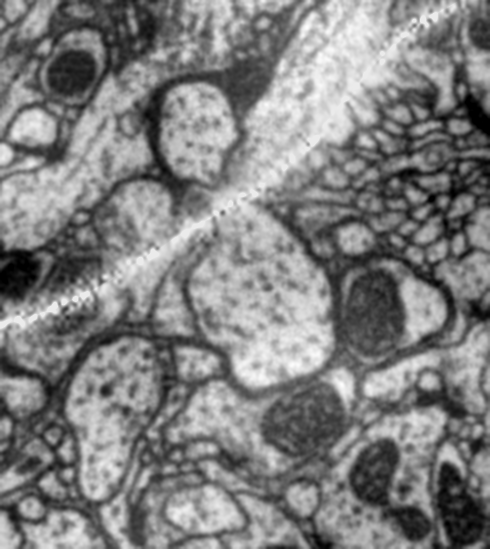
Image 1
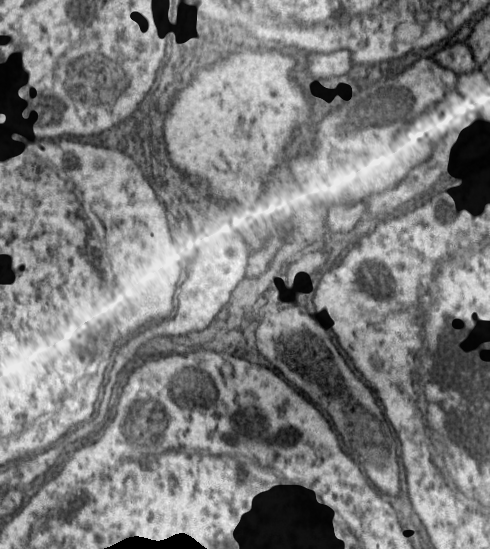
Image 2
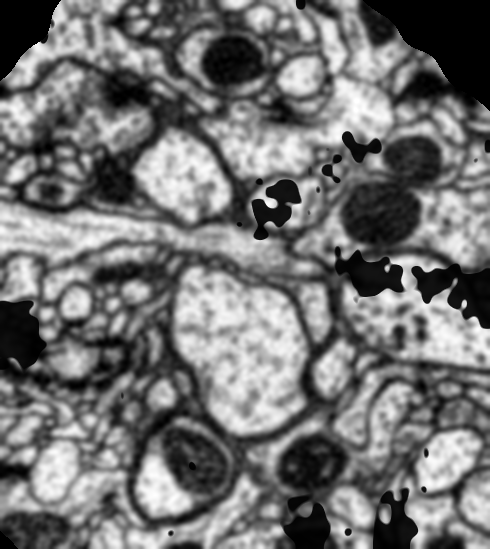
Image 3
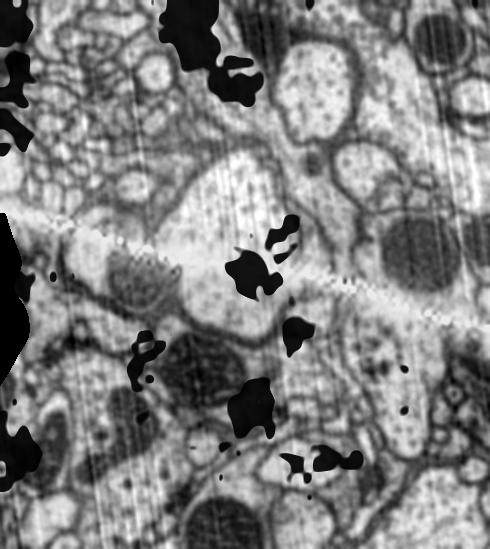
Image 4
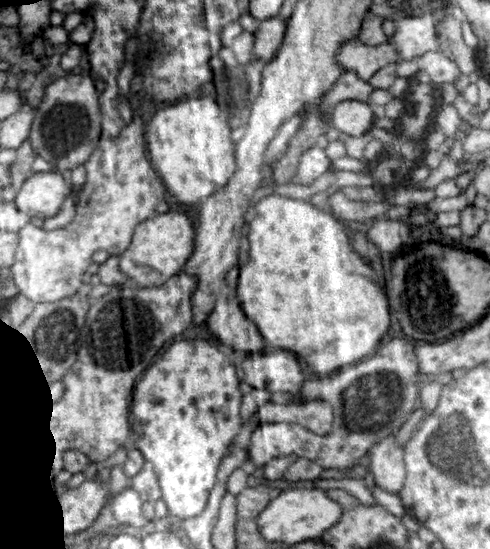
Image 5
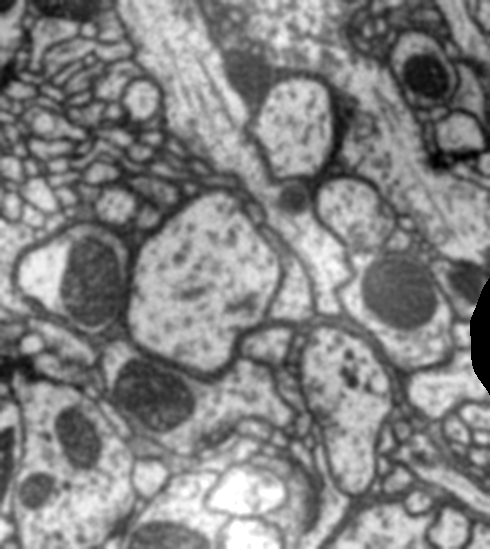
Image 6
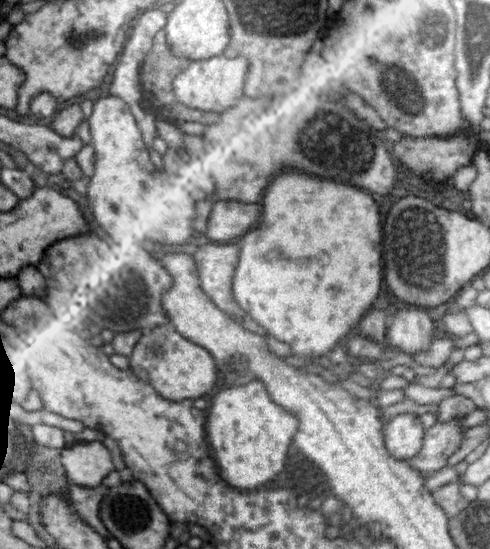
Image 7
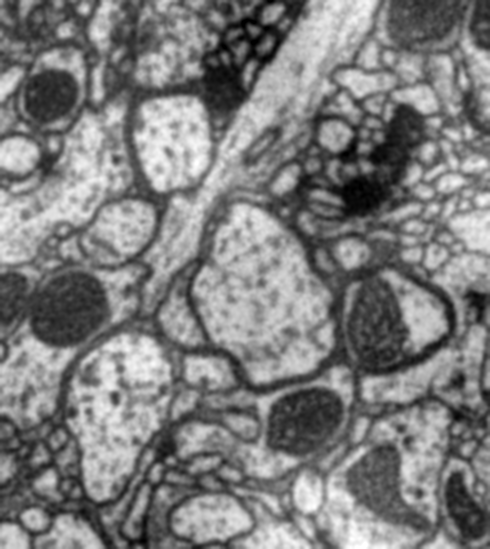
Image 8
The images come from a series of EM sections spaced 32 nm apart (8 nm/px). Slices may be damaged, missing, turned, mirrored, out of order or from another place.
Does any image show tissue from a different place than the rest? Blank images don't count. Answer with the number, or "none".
2

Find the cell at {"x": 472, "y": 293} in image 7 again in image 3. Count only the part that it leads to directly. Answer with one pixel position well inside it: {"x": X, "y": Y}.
{"x": 114, "y": 438}

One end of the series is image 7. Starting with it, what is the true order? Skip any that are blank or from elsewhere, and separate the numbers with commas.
7, 6, 1, 4, 8, 5, 3

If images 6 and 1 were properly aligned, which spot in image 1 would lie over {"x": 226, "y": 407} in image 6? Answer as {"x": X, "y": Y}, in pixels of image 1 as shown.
{"x": 230, "y": 426}

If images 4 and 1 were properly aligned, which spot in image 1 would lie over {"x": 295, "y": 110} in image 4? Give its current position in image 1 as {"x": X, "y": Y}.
{"x": 213, "y": 151}

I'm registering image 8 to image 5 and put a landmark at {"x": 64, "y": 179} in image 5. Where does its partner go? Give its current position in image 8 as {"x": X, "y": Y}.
{"x": 40, "y": 147}

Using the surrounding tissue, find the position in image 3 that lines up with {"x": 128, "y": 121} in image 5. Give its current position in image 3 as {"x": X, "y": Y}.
{"x": 192, "y": 111}

